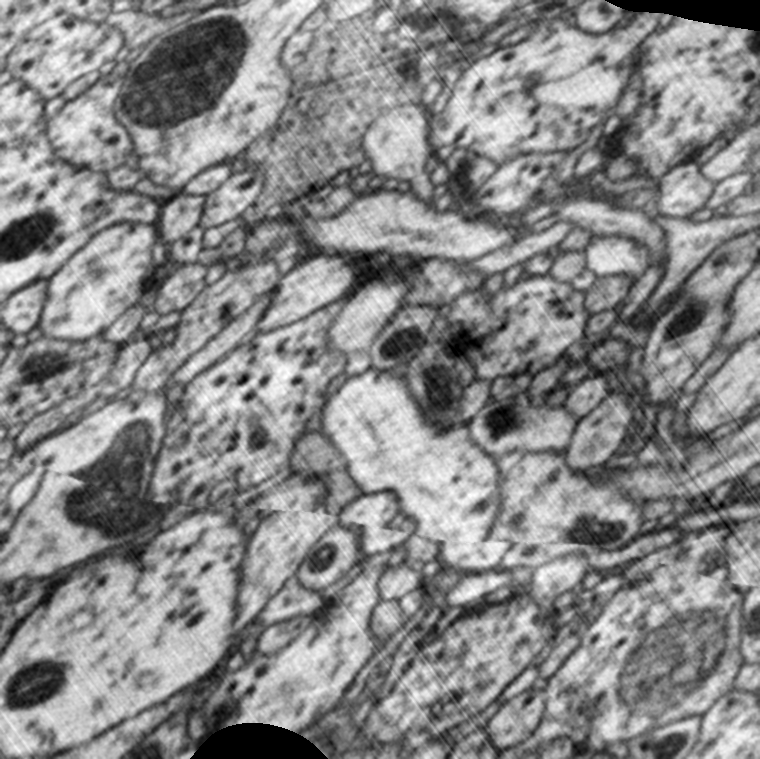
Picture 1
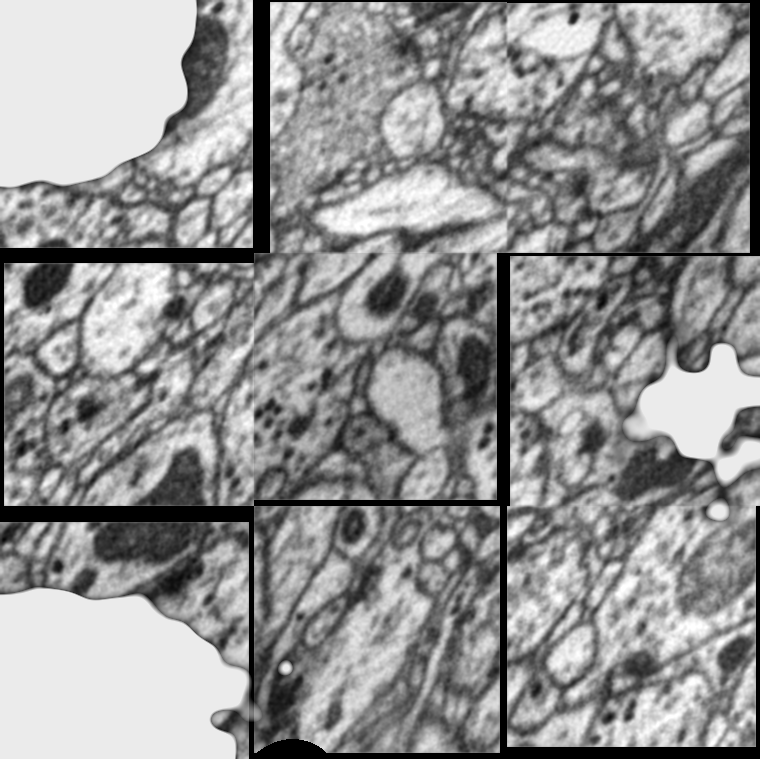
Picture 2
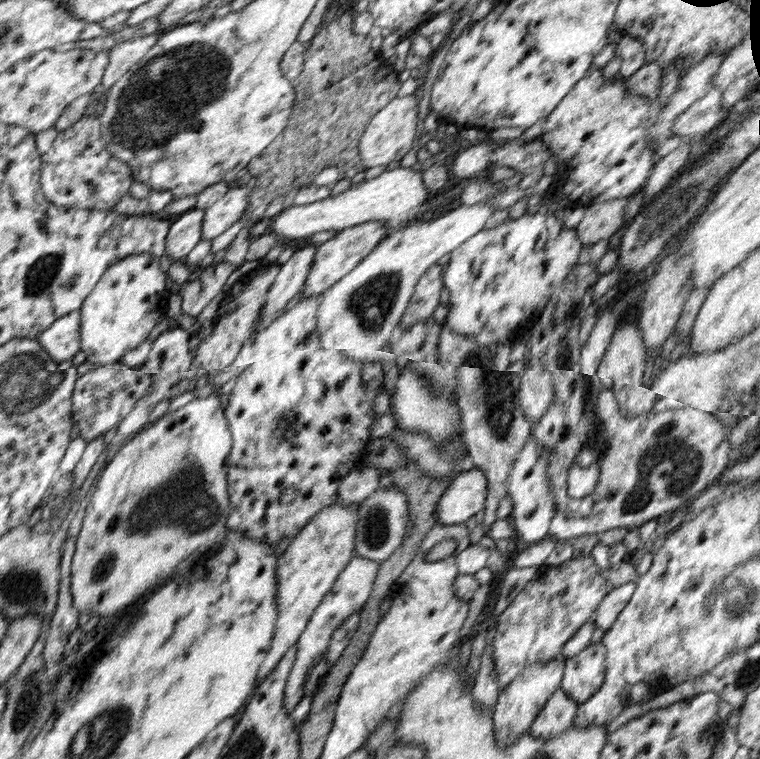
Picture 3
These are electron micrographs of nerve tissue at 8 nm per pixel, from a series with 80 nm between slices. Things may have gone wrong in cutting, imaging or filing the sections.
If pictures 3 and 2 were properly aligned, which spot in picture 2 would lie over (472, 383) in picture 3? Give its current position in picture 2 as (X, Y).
(453, 369)

